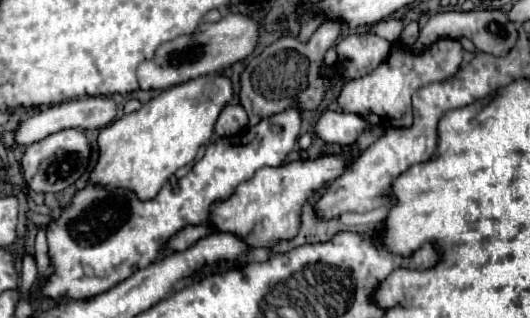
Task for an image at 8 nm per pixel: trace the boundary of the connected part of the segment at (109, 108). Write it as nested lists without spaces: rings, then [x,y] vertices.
[[[82,97],[82,99],[76,99],[76,101],[68,101],[68,103],[60,103],[60,105],[54,105],[54,107],[48,107],[36,115],[32,115],[30,119],[26,119],[24,123],[18,125],[16,129],[16,143],[22,145],[22,147],[28,147],[60,129],[102,129],[106,125],[110,125],[116,117],[116,105],[110,97]]]

